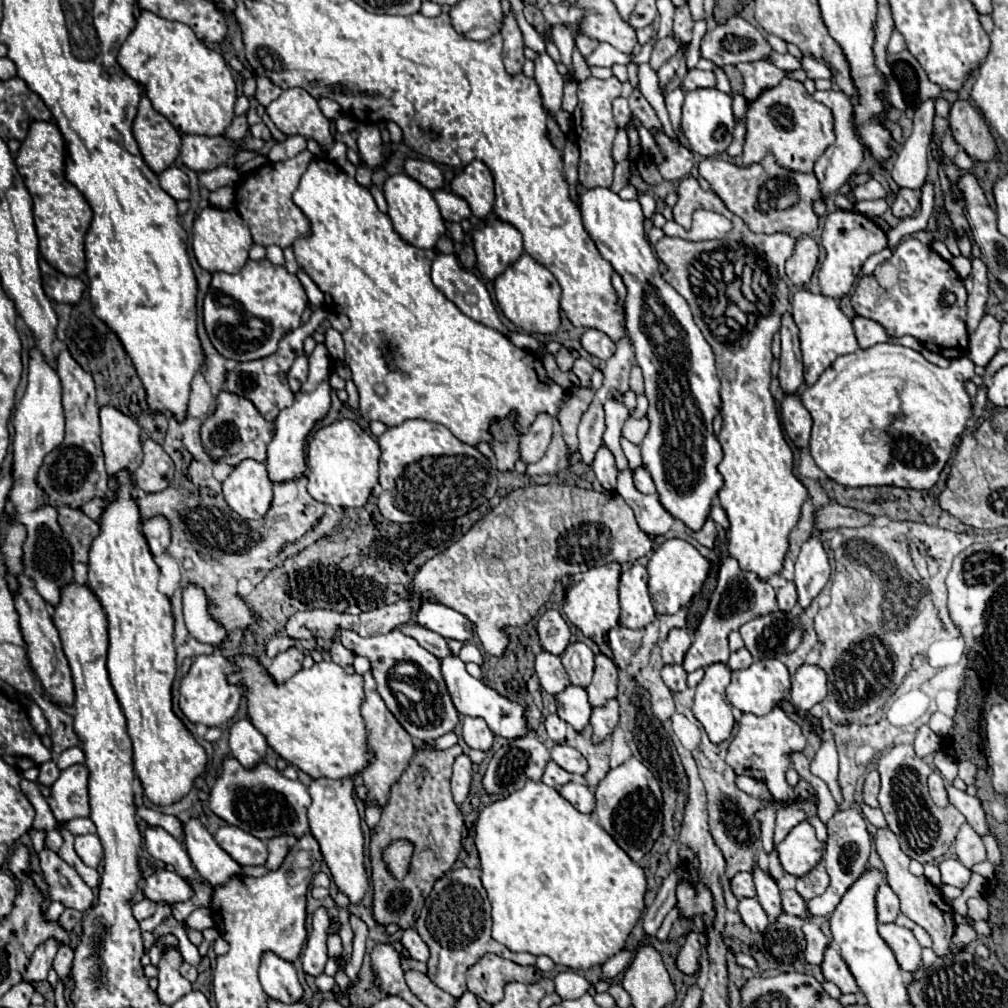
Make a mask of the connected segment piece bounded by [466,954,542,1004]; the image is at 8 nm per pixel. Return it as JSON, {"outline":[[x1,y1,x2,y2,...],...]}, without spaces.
{"outline":[[486,954,478,964,466,970,466,986,472,994,496,1004,504,996,506,982,538,982,542,970,536,966,520,966,496,954]]}

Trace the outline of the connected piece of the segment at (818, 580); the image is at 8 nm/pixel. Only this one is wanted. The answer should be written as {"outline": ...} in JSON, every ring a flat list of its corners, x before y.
{"outline":[[814,530,812,536,800,548,794,572,794,584,798,588,798,602,802,604,802,608,806,608,812,602,812,598,820,594,828,578,830,578,828,554,822,546,820,532]]}

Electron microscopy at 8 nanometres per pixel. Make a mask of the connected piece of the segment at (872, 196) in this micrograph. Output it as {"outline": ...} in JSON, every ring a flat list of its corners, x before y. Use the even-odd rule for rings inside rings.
{"outline":[[868,180,866,184,854,188,852,194,854,194,856,200,878,200,878,198,886,198,886,190,876,180]]}

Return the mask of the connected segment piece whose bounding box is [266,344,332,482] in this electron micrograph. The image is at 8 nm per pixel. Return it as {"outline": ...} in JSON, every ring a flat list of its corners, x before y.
{"outline":[[316,344,314,352,310,354,310,374,308,380,302,384,302,388,294,394,294,404,290,408,284,408,278,418,276,418,276,430,274,430,274,438,268,444,268,474,272,482,286,482,286,480,296,480,302,476,304,468,306,468,306,454,304,454,304,446,306,446,306,438,310,434,310,430,314,428,314,424,318,420,322,420,328,410,330,410,330,370,332,370,332,362,326,350,326,344]]}

